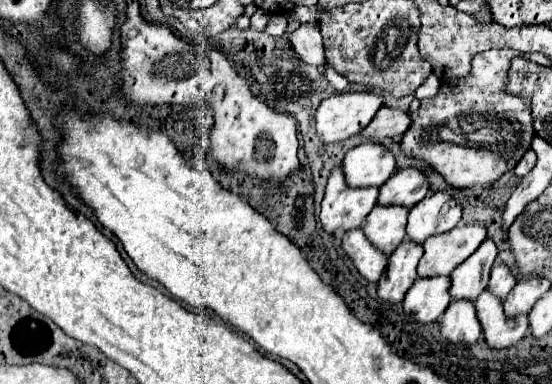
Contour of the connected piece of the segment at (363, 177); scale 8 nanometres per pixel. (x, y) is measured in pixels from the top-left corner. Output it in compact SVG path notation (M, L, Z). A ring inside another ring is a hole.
M362 143L346 153L342 167L350 187L380 187L396 171L396 159L380 143Z

